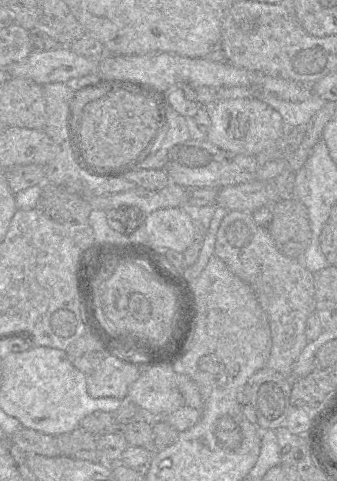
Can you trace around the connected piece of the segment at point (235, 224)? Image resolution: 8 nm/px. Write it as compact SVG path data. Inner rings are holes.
M237 210L228 212L218 230L214 254L218 256L236 276L252 288L267 316L271 330L272 347L265 368L273 369L291 378L294 363L309 343L305 330L308 318L311 314L315 313L315 275L304 268L297 259L282 254L277 249L270 232L256 224L252 213L253 212Z

